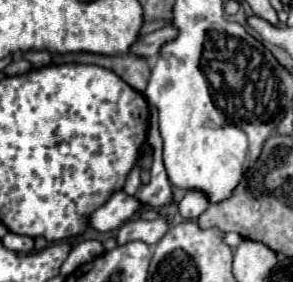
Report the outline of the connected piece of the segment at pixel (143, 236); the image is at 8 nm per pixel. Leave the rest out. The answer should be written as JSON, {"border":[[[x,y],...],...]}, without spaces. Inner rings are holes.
{"border":[[[160,214],[156,220],[132,218],[118,228],[116,238],[118,238],[118,244],[126,244],[128,240],[144,240],[146,244],[154,246],[156,240],[160,240],[160,236],[164,236],[166,230],[168,230],[168,220]]]}

